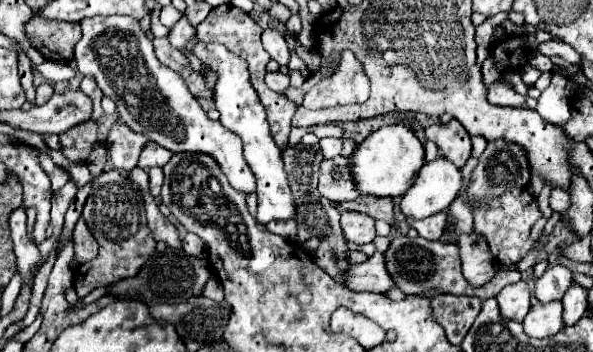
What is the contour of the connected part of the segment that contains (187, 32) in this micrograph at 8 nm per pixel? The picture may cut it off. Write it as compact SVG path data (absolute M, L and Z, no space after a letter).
M182 17L182 19L172 27L172 31L170 31L170 35L168 35L168 41L170 41L176 49L182 51L182 47L192 39L192 35L194 35L192 25L188 23L186 17Z

